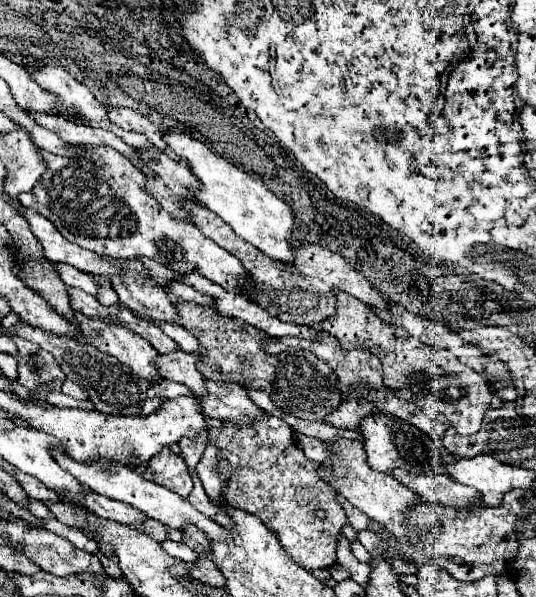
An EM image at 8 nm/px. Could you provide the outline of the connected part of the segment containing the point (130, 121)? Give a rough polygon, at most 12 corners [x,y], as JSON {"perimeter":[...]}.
{"perimeter":[[110,107],[110,121],[126,131],[144,133],[166,153],[162,131],[144,115]]}

